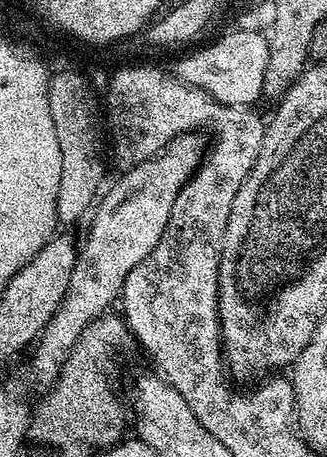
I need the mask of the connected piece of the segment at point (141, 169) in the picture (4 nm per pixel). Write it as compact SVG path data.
M197 131L175 136L157 156L133 165L127 171L130 173L120 177L111 186L110 193L107 196L105 193L97 201L92 212L94 221L86 232L86 241L83 244L81 241L77 249L76 266L72 266L72 278L62 304L32 345L34 353L26 368L26 376L32 383L49 386L57 380L82 331L91 320L97 320L107 310L113 309L110 308L113 304L115 307L128 274L132 274L132 270L156 250L156 242L160 242L164 226L168 226L180 190L202 165L204 144L202 148L198 136L201 135Z

